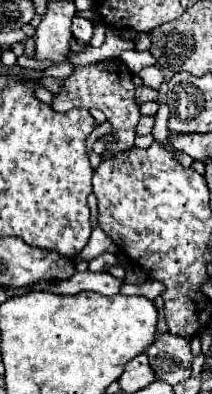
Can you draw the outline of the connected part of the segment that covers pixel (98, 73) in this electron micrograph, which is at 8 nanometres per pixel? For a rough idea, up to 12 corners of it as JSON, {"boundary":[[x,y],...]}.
{"boundary":[[119,59],[75,67],[53,109],[101,109],[107,149],[133,147],[141,119]]}

